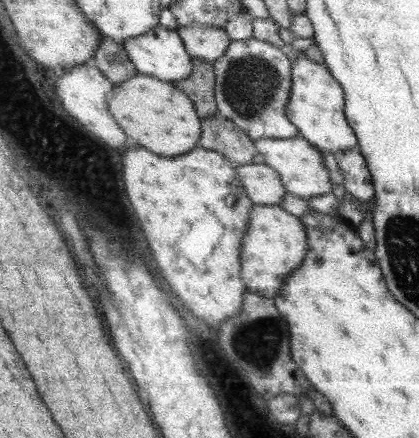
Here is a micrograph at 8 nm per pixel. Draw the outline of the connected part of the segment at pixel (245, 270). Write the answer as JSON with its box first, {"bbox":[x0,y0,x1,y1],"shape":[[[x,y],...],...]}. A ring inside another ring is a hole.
{"bbox":[241,204,309,299],"shape":[[[254,204],[249,229],[241,249],[242,277],[248,291],[275,299],[289,273],[297,270],[309,253],[308,239],[302,219],[279,205]]]}

